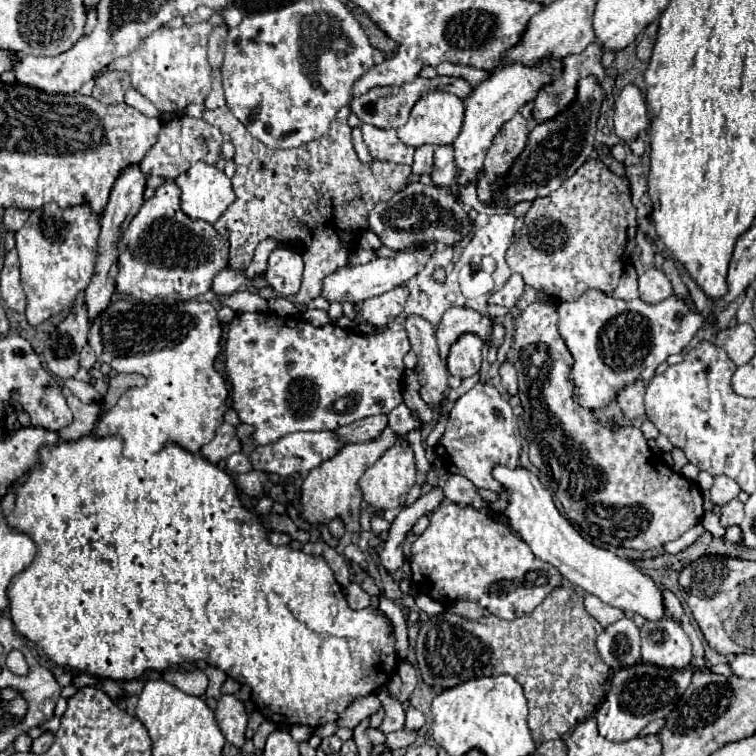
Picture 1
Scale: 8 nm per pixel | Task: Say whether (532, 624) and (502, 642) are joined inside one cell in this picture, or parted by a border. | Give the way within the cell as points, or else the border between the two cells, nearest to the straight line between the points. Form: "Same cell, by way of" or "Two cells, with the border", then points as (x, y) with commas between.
Same cell, by way of (516, 644)

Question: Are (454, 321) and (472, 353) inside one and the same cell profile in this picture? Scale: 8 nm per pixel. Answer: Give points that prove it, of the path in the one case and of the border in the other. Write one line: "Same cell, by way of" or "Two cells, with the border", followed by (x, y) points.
Two cells, with the border (447, 361), (450, 348), (464, 334), (477, 334), (486, 344)

